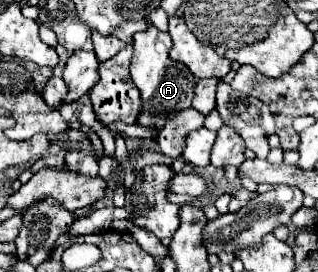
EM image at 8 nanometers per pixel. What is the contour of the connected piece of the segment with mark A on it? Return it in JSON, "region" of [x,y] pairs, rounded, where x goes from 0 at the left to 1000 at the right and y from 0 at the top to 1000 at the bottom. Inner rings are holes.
{"region":[[[462,81],[462,88],[469,88],[462,118],[425,125],[425,154],[418,154],[425,191],[418,191],[406,272],[412,272],[418,309],[443,338],[443,375],[456,382],[450,412],[437,412],[425,456],[437,456],[450,471],[487,471],[494,478],[487,493],[500,493],[531,434],[557,426],[557,412],[601,390],[619,294],[575,235],[557,235],[531,213],[531,184],[544,169],[538,132],[500,118],[475,81]]]}

